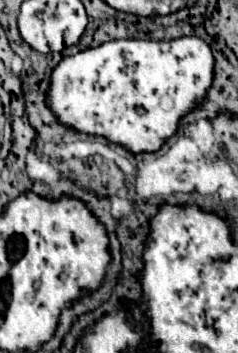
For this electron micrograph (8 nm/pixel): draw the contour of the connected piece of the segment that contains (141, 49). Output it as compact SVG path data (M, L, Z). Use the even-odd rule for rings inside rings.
M198 36L174 40L110 40L96 48L64 56L50 76L46 106L62 122L88 136L104 136L132 154L156 152L166 140L176 136L178 122L206 100L206 90L214 82L214 56L210 46Z

